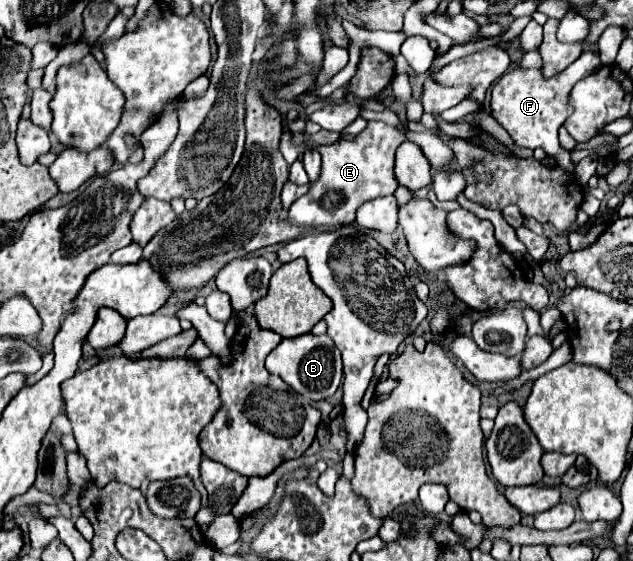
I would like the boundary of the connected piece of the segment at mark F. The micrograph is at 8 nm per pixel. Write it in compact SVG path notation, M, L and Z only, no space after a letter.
M585 50L571 66L567 66L563 72L551 78L545 78L543 72L537 68L521 68L521 66L511 68L509 72L505 72L493 82L491 100L489 100L491 116L509 132L515 146L531 148L531 150L543 148L549 156L557 160L557 164L567 174L575 174L575 166L569 158L569 152L559 146L557 130L573 114L571 96L569 96L571 88L575 86L577 80L581 80L583 76L589 76L599 66L601 66L599 56L593 50Z

